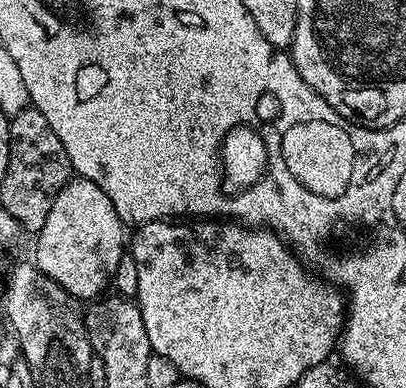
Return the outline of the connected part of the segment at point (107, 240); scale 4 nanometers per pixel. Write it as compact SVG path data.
M81 176L66 182L52 204L44 227L35 240L33 263L80 302L97 299L113 281L117 265L126 254L123 223L112 205L92 181Z

